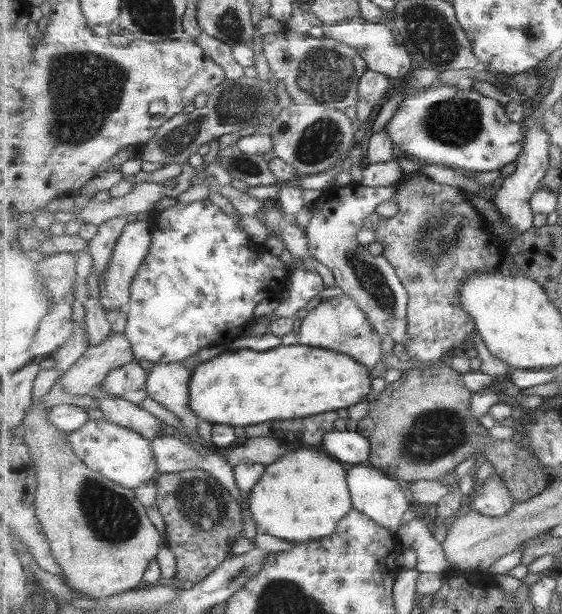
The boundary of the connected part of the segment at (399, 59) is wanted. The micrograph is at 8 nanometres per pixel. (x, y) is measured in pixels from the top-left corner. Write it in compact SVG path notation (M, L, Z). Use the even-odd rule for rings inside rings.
M360 16L334 25L321 23L321 28L323 29L324 36L339 40L355 48L360 53L360 56L364 57L369 68L373 71L387 74L393 79L400 78L413 70L414 60L410 51L401 45L400 40L395 35L395 30L384 25L383 22L368 22L364 17Z

